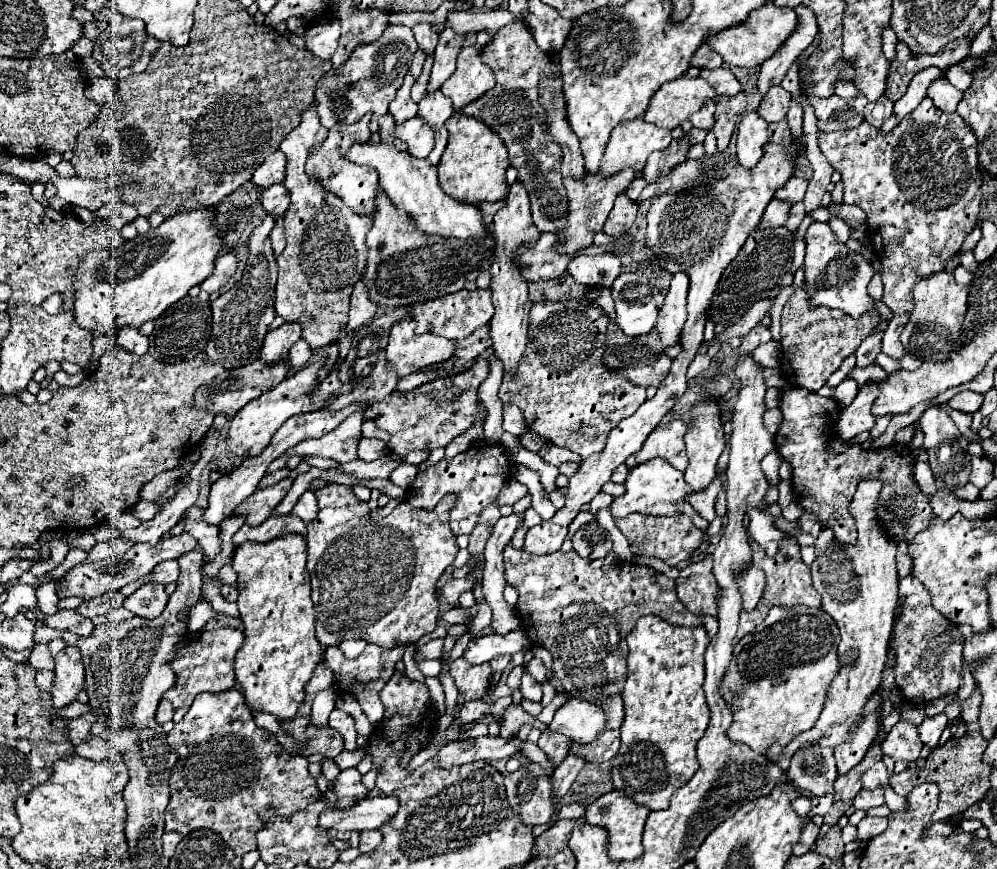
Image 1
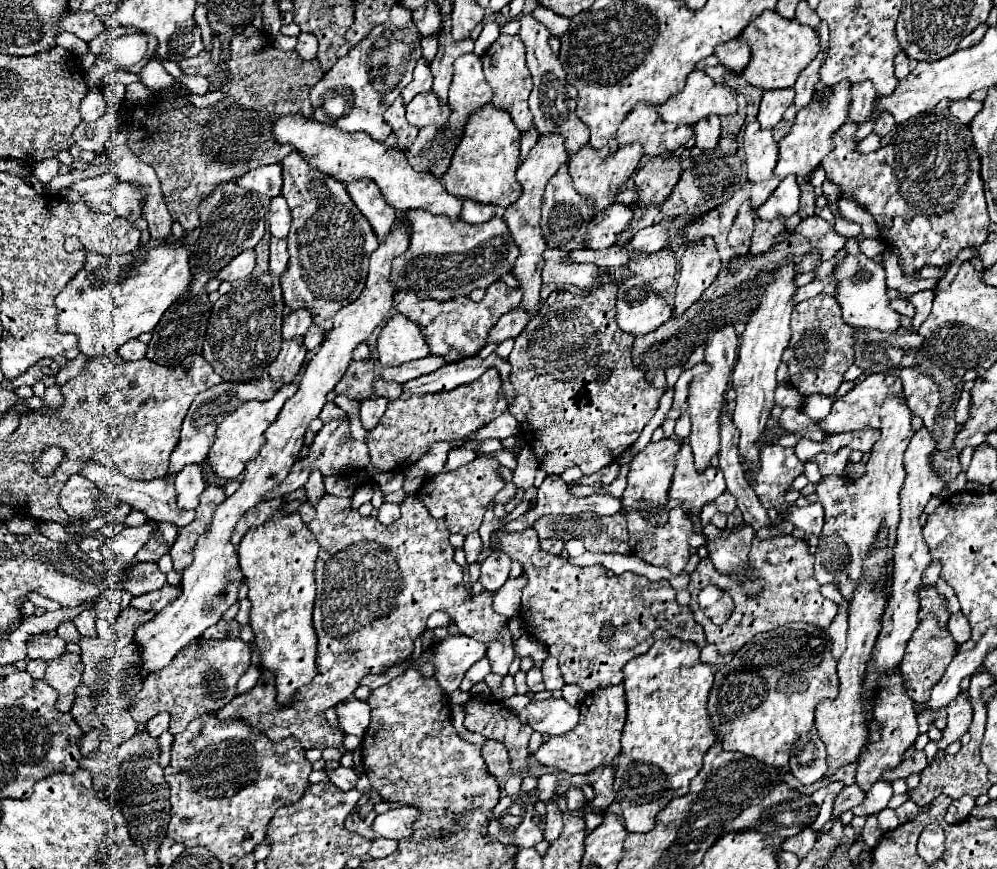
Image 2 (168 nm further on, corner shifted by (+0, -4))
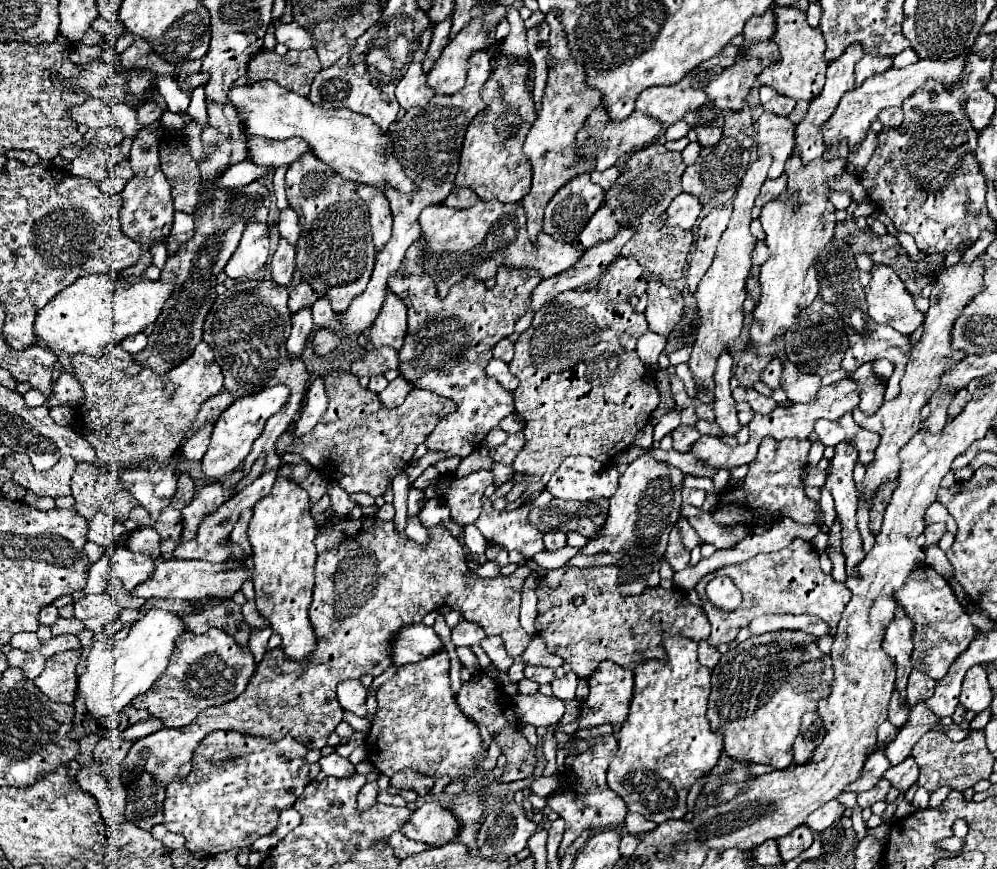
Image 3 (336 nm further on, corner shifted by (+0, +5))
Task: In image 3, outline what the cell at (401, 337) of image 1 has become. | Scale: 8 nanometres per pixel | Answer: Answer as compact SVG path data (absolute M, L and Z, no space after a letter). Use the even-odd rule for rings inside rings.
M387 292L377 318L369 326L369 342L375 348L391 346L399 350L403 346L405 334L407 334L407 308L393 292Z

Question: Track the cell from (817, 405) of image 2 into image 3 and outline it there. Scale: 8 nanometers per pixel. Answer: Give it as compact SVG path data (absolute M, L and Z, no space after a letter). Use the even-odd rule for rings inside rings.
M783 362L781 370L781 388L785 390L791 402L809 402L817 394L821 378L813 374L803 374L793 362Z

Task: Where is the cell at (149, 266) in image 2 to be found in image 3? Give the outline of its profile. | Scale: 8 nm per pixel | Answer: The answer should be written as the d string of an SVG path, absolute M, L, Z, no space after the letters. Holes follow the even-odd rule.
M105 274L83 276L71 286L61 290L53 300L49 300L35 318L35 336L53 354L89 354L99 358L105 346L121 342L123 338L137 334L155 322L163 310L165 300L173 292L171 282L151 282L147 278L139 280L119 280L113 282Z

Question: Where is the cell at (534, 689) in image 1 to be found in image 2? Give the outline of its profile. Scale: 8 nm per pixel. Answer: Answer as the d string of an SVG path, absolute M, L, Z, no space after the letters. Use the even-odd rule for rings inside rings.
M531 667L527 671L527 685L529 685L529 691L533 691L533 693L545 691L545 685L543 685L543 679L541 679L541 671L537 667Z

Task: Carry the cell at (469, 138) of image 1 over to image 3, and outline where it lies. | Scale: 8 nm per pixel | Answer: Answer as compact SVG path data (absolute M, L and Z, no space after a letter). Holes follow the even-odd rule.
M501 54L495 60L489 80L481 88L487 108L479 112L467 128L455 184L471 188L483 202L493 198L501 202L521 202L529 194L533 170L529 158L523 154L523 142L537 114L527 78L529 64L523 58Z

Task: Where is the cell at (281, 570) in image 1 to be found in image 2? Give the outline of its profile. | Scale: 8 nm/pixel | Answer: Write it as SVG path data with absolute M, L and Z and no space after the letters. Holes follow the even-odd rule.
M277 511L265 525L249 529L239 543L239 567L249 587L249 625L255 633L255 653L261 671L275 675L277 703L289 707L299 687L311 683L317 673L317 635L311 613L315 603L315 559L319 543L299 515Z

